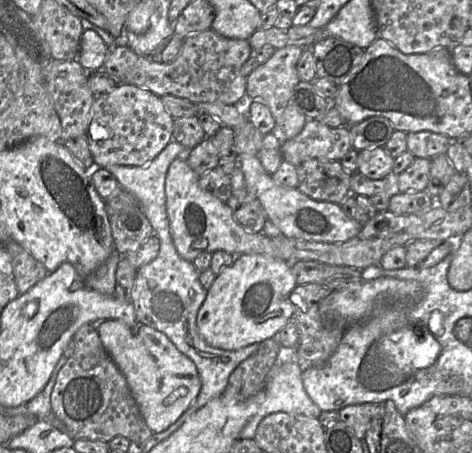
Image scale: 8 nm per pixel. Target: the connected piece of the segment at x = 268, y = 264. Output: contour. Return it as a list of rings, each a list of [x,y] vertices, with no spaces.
[[[263,254],[235,256],[233,263],[215,277],[198,310],[196,326],[206,343],[223,350],[237,350],[274,337],[294,313],[290,294],[297,284],[291,265]]]

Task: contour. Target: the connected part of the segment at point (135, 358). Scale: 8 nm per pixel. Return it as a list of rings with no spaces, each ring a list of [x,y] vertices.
[[[106,319],[96,325],[101,342],[124,375],[129,389],[147,426],[159,433],[174,423],[197,397],[201,381],[194,362],[181,353],[161,331],[142,323],[127,324],[119,319]]]

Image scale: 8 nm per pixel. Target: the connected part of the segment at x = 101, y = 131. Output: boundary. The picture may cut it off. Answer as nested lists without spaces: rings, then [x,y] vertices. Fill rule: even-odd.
[[[119,84],[108,93],[96,95],[86,130],[93,168],[148,164],[173,140],[173,121],[161,98],[147,89]]]

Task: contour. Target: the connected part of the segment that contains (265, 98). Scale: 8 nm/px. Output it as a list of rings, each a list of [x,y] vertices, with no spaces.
[[[286,46],[276,49],[275,53],[265,63],[260,64],[246,78],[246,93],[256,101],[265,103],[275,120],[275,127],[271,131],[279,140],[284,143],[283,113],[293,94],[295,86],[300,79],[297,72],[297,63],[305,48],[300,46]]]

